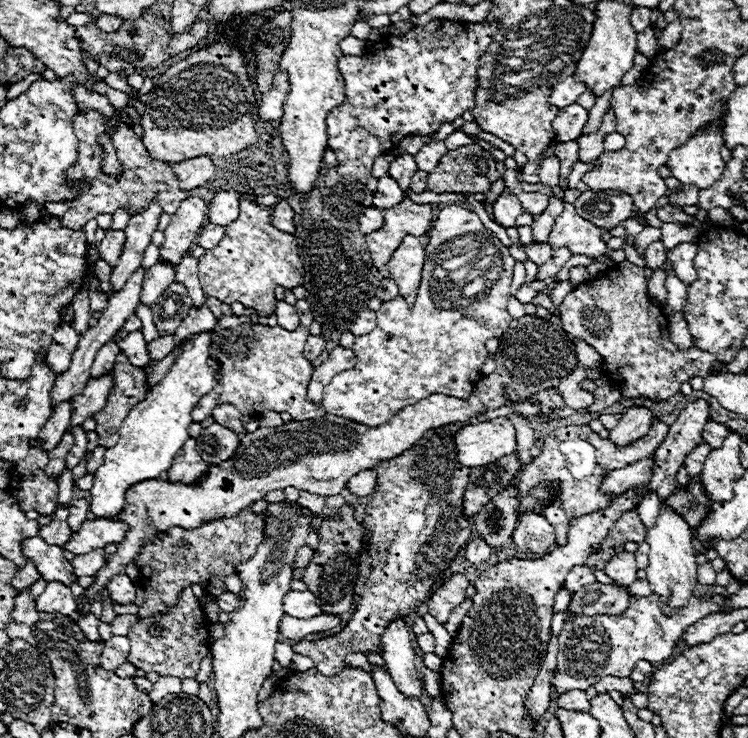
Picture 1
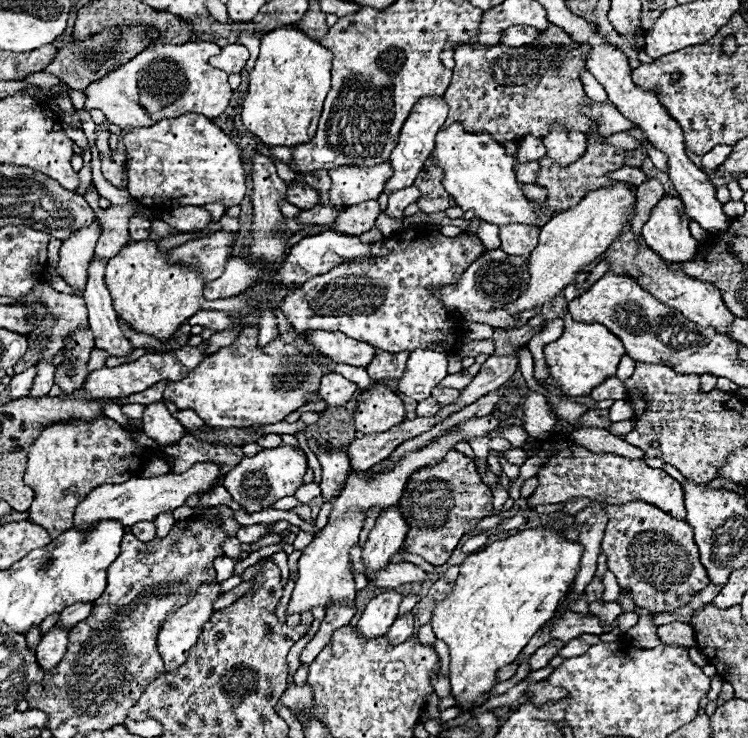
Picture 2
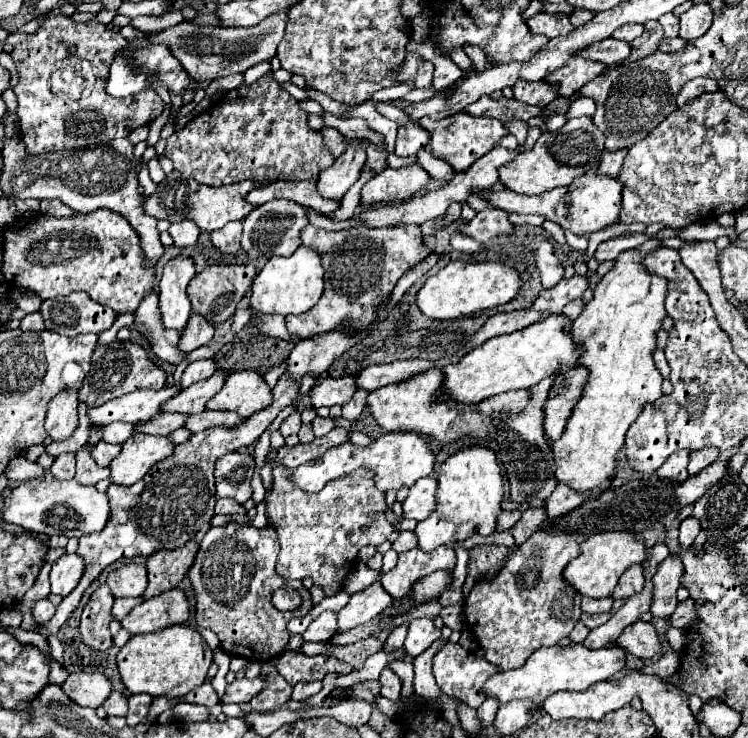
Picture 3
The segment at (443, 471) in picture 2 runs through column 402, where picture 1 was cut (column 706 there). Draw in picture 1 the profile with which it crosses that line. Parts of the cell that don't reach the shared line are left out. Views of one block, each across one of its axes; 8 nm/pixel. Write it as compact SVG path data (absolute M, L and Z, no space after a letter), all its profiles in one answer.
M692 478L686 488L676 486L674 492L662 504L670 506L676 514L680 514L688 522L690 530L696 532L696 528L702 524L702 520L710 514L712 500L708 498L700 478Z

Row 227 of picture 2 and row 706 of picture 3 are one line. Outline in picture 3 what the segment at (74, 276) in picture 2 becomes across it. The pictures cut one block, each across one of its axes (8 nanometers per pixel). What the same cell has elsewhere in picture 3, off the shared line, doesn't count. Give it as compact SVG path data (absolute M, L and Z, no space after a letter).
M76 672L62 684L62 690L80 706L98 708L112 692L110 680L100 672Z

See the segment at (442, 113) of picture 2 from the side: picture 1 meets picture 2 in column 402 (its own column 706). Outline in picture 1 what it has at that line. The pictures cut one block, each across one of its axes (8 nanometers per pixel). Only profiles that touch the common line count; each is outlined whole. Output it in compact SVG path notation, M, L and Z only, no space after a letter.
M708 124L690 136L686 144L674 148L666 166L682 184L696 184L700 190L710 188L724 172L724 162L720 158L722 144L720 124Z

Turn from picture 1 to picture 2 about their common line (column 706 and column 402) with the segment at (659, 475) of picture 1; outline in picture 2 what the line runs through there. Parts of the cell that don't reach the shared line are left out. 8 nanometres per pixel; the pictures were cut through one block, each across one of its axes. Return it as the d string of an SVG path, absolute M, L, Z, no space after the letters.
M374 384L360 390L354 420L356 430L362 434L386 432L404 422L404 404L394 390L384 384Z

